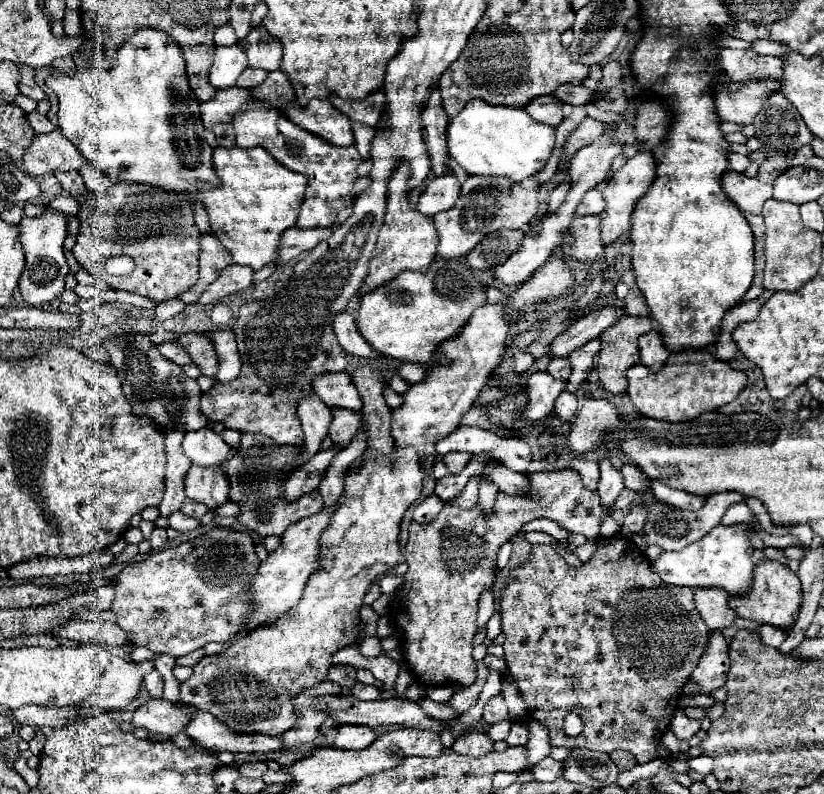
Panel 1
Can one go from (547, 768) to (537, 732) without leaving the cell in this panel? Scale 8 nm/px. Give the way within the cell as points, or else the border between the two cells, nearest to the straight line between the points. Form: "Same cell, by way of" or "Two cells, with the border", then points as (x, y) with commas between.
Two cells, with the border (528, 771), (530, 767), (534, 767), (536, 763), (539, 763), (543, 758), (549, 756)

